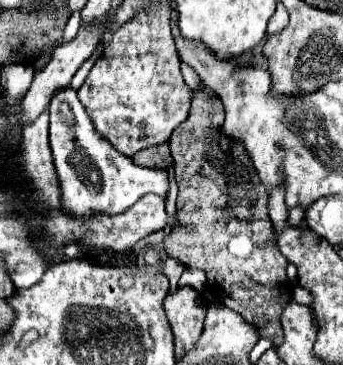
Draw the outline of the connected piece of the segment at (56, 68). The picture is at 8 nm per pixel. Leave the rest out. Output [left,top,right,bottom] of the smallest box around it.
[18,27,98,127]

